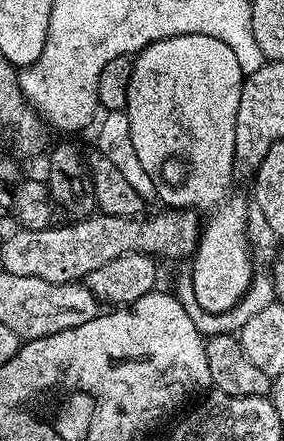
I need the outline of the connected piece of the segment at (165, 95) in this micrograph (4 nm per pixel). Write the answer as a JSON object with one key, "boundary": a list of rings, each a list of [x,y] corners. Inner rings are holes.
{"boundary":[[[181,34],[153,42],[137,53],[131,66],[125,111],[133,150],[137,150],[137,159],[149,178],[153,178],[156,197],[163,199],[166,207],[194,210],[205,217],[189,273],[197,302],[211,312],[234,309],[252,282],[253,248],[247,245],[246,236],[249,200],[235,189],[235,127],[244,79],[241,66],[237,66],[237,54],[221,38],[209,38],[209,34]]]}

